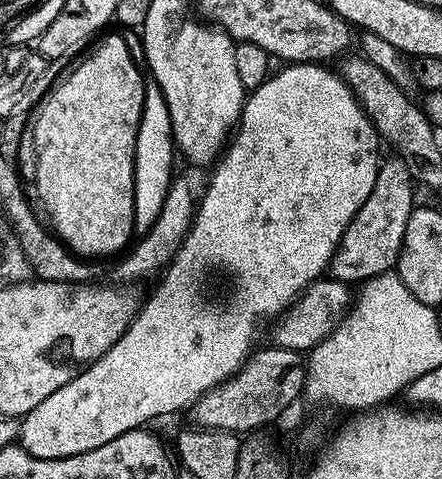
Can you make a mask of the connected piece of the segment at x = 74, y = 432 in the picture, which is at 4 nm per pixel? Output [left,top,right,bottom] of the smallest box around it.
[20,64,380,458]

